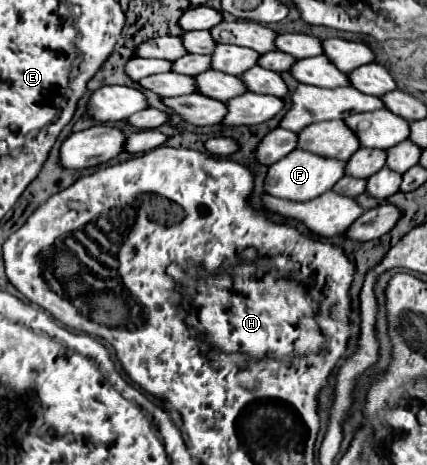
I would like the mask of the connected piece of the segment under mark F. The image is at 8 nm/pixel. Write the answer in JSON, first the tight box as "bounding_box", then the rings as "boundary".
{"bounding_box":[266,149,346,201],"boundary":[[[294,149],[278,163],[270,165],[266,177],[266,191],[274,197],[282,197],[290,201],[310,201],[312,197],[320,197],[322,193],[330,191],[344,175],[346,175],[346,161],[322,157],[304,149]]]}

